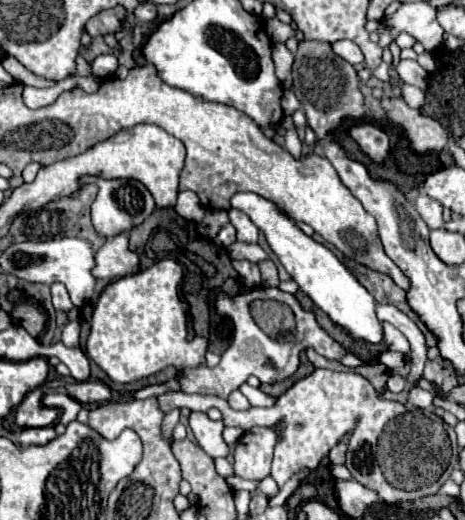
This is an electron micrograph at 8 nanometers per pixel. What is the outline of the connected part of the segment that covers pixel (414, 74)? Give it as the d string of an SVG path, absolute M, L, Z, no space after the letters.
M410 59L400 60L397 73L404 83L418 87L425 95L429 93L428 75L417 61Z

